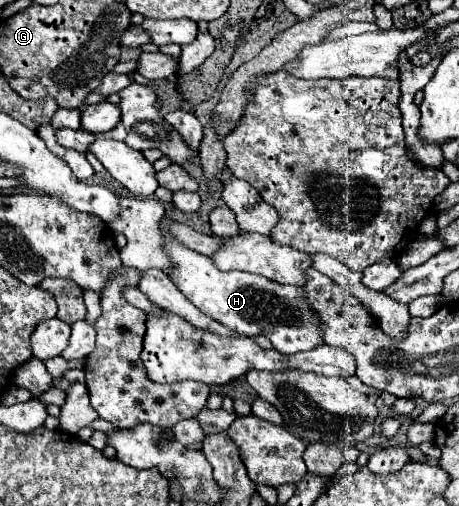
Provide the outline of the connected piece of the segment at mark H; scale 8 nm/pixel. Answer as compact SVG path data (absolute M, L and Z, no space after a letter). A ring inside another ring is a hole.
M163 227L161 235L163 251L171 261L171 267L167 271L169 279L205 315L213 317L215 321L241 335L265 335L271 339L273 347L285 355L311 351L323 345L323 329L319 323L319 315L315 313L315 309L309 307L307 293L303 287L281 285L277 281L247 271L219 271L211 257L205 257L185 247L185 243L171 233L171 227Z

